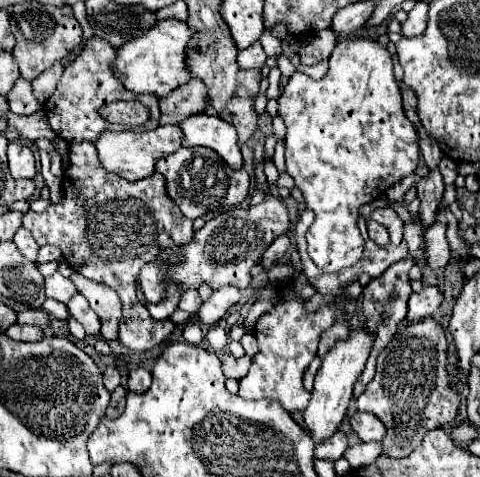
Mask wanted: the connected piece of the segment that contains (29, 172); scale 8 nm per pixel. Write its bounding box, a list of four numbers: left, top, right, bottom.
[8,142,36,178]

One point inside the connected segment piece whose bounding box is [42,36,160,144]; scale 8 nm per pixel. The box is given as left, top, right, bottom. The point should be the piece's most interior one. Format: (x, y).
(89, 82)

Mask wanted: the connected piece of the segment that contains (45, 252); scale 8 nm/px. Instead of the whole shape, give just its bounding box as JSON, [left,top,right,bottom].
[38,246,62,264]

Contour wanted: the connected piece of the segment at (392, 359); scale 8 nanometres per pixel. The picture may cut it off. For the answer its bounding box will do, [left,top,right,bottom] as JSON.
[356,318,460,458]

